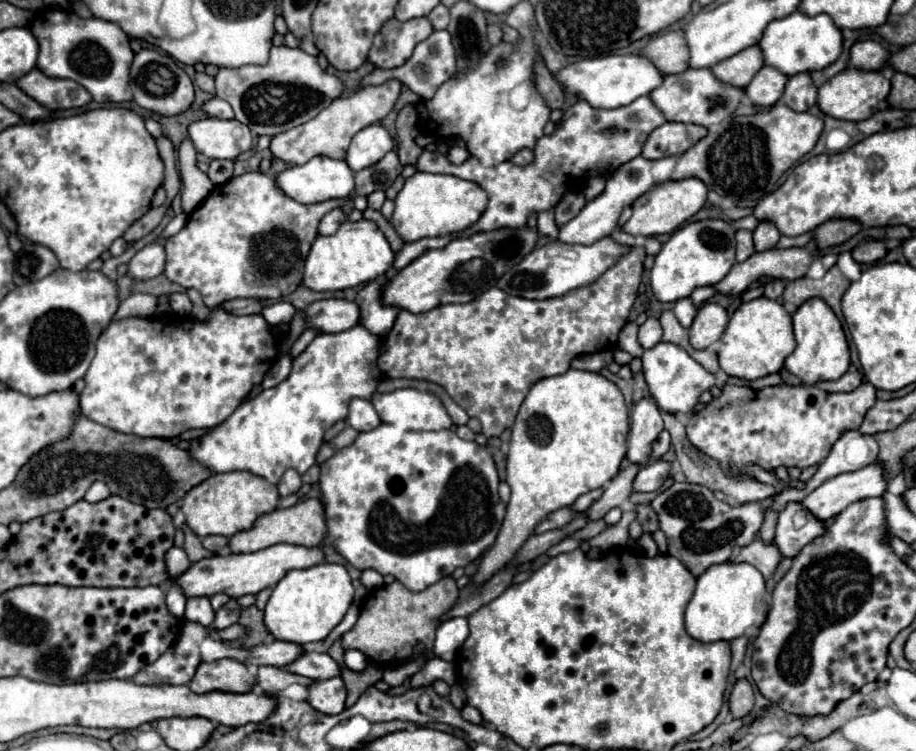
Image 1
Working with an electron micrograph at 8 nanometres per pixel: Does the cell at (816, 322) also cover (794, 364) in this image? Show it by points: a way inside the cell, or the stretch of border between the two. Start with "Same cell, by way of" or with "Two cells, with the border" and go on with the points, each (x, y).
Same cell, by way of (806, 345)

